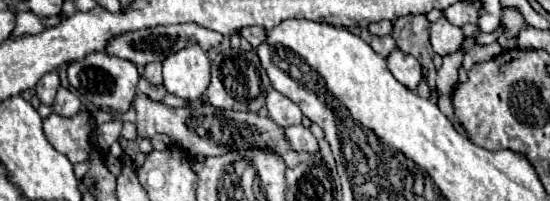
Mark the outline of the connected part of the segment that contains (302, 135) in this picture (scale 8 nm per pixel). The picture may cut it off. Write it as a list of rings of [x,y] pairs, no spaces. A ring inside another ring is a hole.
[[[290,126],[286,130],[286,138],[290,140],[294,150],[304,150],[304,152],[314,152],[318,150],[318,142],[312,136],[310,130],[306,130],[304,126]]]

